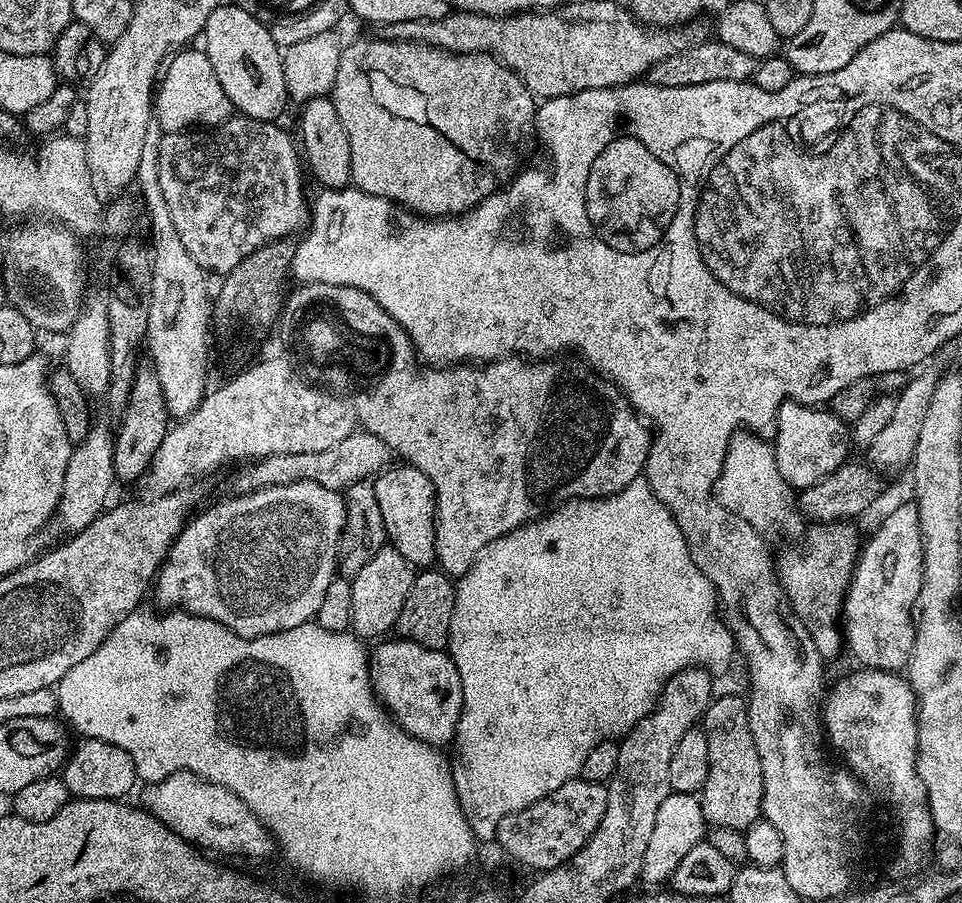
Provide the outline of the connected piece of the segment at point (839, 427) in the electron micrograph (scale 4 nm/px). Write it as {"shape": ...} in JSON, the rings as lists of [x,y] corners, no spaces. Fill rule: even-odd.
{"shape":[[[789,402],[776,415],[774,447],[782,478],[792,489],[803,490],[844,465],[849,459],[850,444],[846,439],[845,421],[839,420],[831,410]]]}

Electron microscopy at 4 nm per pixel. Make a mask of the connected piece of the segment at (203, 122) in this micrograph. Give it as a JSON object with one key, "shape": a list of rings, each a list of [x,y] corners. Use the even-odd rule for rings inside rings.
{"shape":[[[185,47],[167,61],[154,92],[154,120],[160,125],[161,133],[207,130],[224,120],[229,120],[233,114],[230,98],[226,98],[226,90],[222,90],[222,82],[218,82],[218,74],[214,74],[210,58],[199,47]]]}

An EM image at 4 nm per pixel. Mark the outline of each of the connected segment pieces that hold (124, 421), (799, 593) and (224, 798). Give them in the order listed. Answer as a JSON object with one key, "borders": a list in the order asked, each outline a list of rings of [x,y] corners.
{"borders":[[[[144,363],[137,367],[134,386],[130,386],[128,401],[118,418],[120,426],[116,426],[114,430],[114,470],[116,479],[120,482],[139,481],[143,477],[154,454],[158,454],[158,446],[162,446],[162,438],[166,438],[170,427],[166,398],[162,394],[162,382],[158,382],[155,367],[151,363]]],[[[837,522],[834,524],[813,523],[807,529],[802,539],[804,549],[801,552],[788,552],[784,557],[779,557],[775,565],[776,574],[784,595],[788,597],[788,604],[793,613],[806,626],[814,646],[819,650],[821,657],[836,656],[842,652],[842,609],[844,598],[848,594],[848,583],[852,580],[852,569],[856,566],[856,558],[862,547],[862,536],[856,533],[852,522]]],[[[175,772],[160,780],[157,784],[147,785],[143,789],[143,807],[157,816],[163,824],[184,840],[193,842],[203,849],[214,848],[228,856],[268,856],[274,852],[274,841],[271,832],[226,786],[203,780],[192,772]]]]}

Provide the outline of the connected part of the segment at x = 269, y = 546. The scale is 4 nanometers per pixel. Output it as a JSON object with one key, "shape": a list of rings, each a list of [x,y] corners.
{"shape":[[[290,482],[286,486],[270,486],[257,492],[236,494],[231,498],[233,500],[224,500],[221,504],[206,509],[205,512],[197,511],[184,525],[184,529],[176,535],[176,539],[172,541],[172,548],[168,551],[168,557],[161,564],[154,581],[154,596],[156,592],[157,602],[164,604],[160,606],[168,610],[183,610],[195,616],[210,618],[214,622],[224,624],[239,636],[265,636],[315,621],[318,606],[322,606],[322,597],[325,596],[326,589],[338,576],[336,548],[340,545],[340,535],[346,522],[343,495],[334,490],[326,490],[326,486],[318,486],[318,482]]]}

